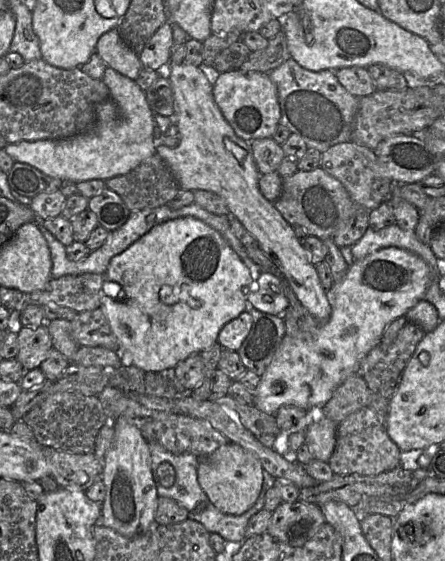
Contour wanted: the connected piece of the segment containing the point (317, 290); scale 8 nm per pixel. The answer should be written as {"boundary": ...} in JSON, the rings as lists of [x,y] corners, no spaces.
{"boundary":[[[186,62],[169,64],[168,79],[171,83],[174,98],[174,114],[177,116],[178,137],[180,143],[175,148],[164,145],[156,146],[156,153],[167,164],[181,190],[208,190],[218,194],[225,201],[229,216],[237,218],[243,226],[258,240],[259,248],[264,251],[287,278],[296,297],[319,322],[327,320],[331,306],[326,291],[321,284],[315,265],[310,261],[307,251],[294,233],[293,227],[283,218],[274,203],[267,200],[259,189],[259,173],[251,145],[238,137],[223,116],[213,97],[213,85],[198,66]]]}

